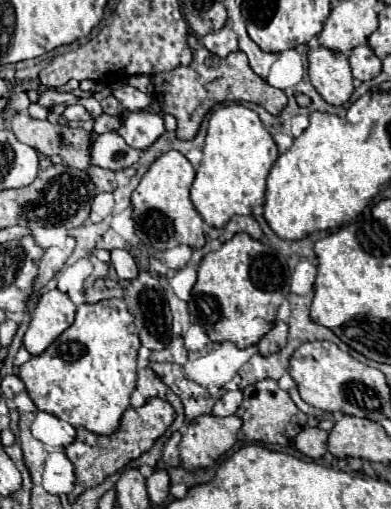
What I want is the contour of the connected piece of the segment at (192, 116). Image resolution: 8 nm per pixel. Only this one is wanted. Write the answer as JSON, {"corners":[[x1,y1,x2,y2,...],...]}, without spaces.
{"corners":[[193,33,187,39,189,39,191,51,193,51,191,65,177,67,167,73,157,73,151,79,153,81,153,97,157,101,161,101,161,111,169,113,177,119,177,131,175,131,177,139,193,139,199,131,199,125,201,125,205,113,217,103,251,101,251,103,265,107,271,115,277,115,287,105,287,97,281,89,271,87,265,79,261,79,259,75,249,71,247,55,243,51,233,51,231,55,221,59,217,55,211,55]]}

